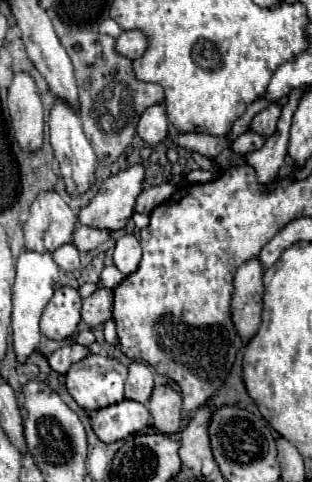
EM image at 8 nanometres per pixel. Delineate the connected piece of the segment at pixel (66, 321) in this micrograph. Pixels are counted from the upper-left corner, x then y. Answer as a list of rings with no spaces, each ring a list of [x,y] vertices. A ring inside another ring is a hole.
[[[61,287],[47,303],[41,317],[41,333],[47,339],[63,341],[77,333],[81,315],[81,297],[73,287]]]

